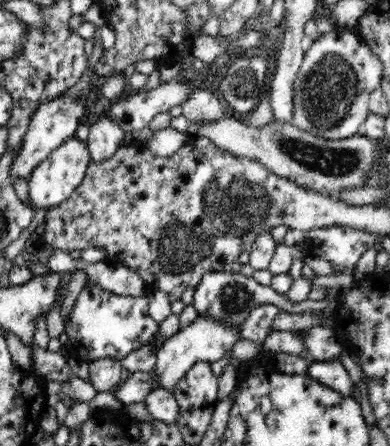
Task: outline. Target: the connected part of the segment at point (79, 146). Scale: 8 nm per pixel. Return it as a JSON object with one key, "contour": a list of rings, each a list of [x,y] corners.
{"contour":[[[75,134],[62,142],[56,150],[52,150],[45,163],[36,167],[36,170],[31,172],[32,176],[28,178],[32,208],[46,209],[63,203],[82,184],[92,160],[87,142],[78,140]]]}

